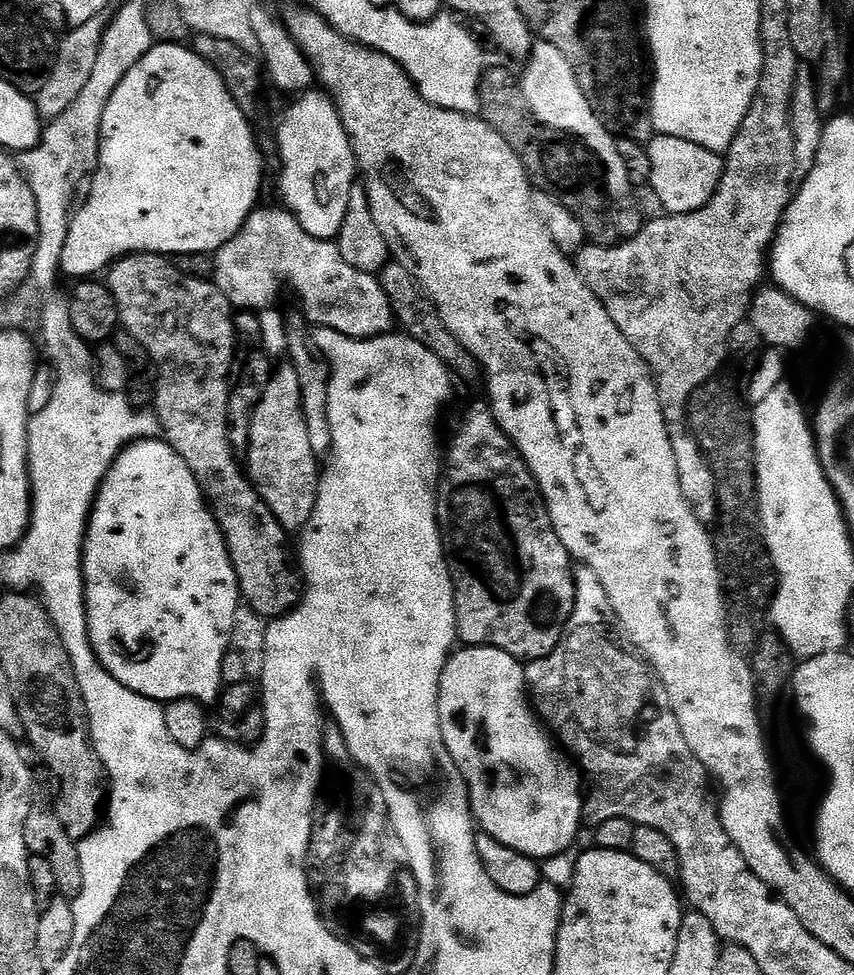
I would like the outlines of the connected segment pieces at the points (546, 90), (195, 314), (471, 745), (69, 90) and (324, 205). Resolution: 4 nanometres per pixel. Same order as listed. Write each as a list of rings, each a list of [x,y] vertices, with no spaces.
[[[543,42],[533,43],[532,52],[526,57],[524,66],[522,91],[533,116],[547,128],[561,129],[569,137],[587,144],[588,151],[596,157],[606,173],[606,188],[609,193],[612,191],[616,196],[624,196],[628,191],[632,192],[634,187],[627,174],[626,164],[618,154],[617,137],[600,121],[600,116],[590,106],[586,94],[582,94],[582,86],[578,86],[578,78],[570,62],[562,58],[562,50]]]
[[[138,252],[117,260],[107,269],[106,283],[116,299],[123,331],[138,338],[138,342],[147,350],[154,368],[156,364],[156,372],[160,377],[156,380],[154,411],[160,419],[160,431],[163,439],[186,462],[186,466],[190,466],[194,478],[204,491],[204,499],[208,501],[228,547],[243,603],[267,618],[288,615],[302,596],[301,589],[296,589],[297,573],[295,576],[288,565],[289,533],[284,531],[278,518],[274,518],[270,506],[266,506],[258,494],[241,461],[240,464],[236,461],[238,456],[228,437],[228,403],[234,387],[232,359],[238,347],[232,304],[211,279],[188,277],[176,268],[171,259],[150,252]]]
[[[464,646],[453,651],[440,679],[438,722],[442,726],[442,742],[468,784],[472,814],[483,835],[537,862],[543,862],[577,843],[576,835],[584,820],[586,799],[586,792],[580,789],[581,773],[577,765],[557,747],[538,719],[530,703],[526,668],[521,661],[502,649],[492,647]]]
[[[106,7],[98,14],[90,18],[89,22],[82,26],[69,29],[59,48],[57,46],[54,61],[49,69],[47,82],[40,92],[35,95],[36,109],[43,121],[51,122],[66,112],[78,100],[83,87],[90,80],[91,71],[98,60],[98,52],[101,50],[101,42],[105,31],[112,23],[114,15],[111,7]]]
[[[309,90],[291,102],[293,104],[281,118],[280,129],[276,132],[276,144],[280,147],[282,204],[306,234],[316,240],[335,241],[342,230],[346,206],[350,206],[350,194],[358,180],[352,139],[346,134],[335,100],[327,92]]]

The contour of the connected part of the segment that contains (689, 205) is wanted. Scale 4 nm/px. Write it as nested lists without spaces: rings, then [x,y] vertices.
[[[653,135],[647,145],[652,167],[651,190],[656,191],[665,213],[677,216],[704,208],[714,198],[724,177],[724,160],[721,153],[711,152],[694,142],[686,142],[673,136]]]

